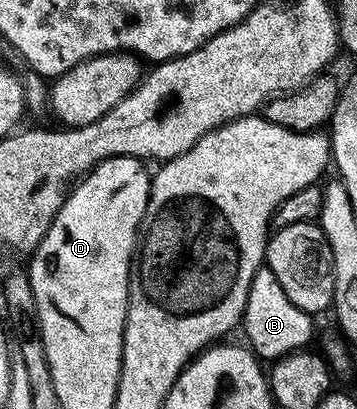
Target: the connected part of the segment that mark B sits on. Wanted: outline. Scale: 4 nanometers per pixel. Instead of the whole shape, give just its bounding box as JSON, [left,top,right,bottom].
[241,265,313,359]

